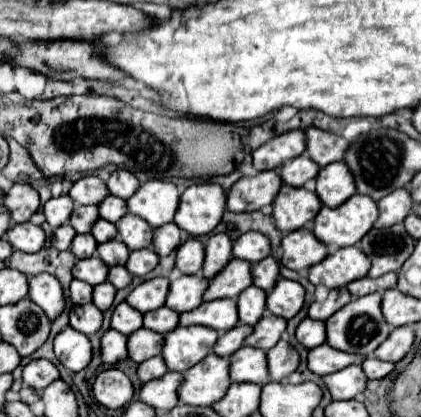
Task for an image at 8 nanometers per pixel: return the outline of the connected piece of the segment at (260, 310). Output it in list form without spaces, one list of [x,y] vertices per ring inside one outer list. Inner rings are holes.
[[[250,285],[238,295],[238,319],[244,325],[254,325],[264,315],[264,291]]]

